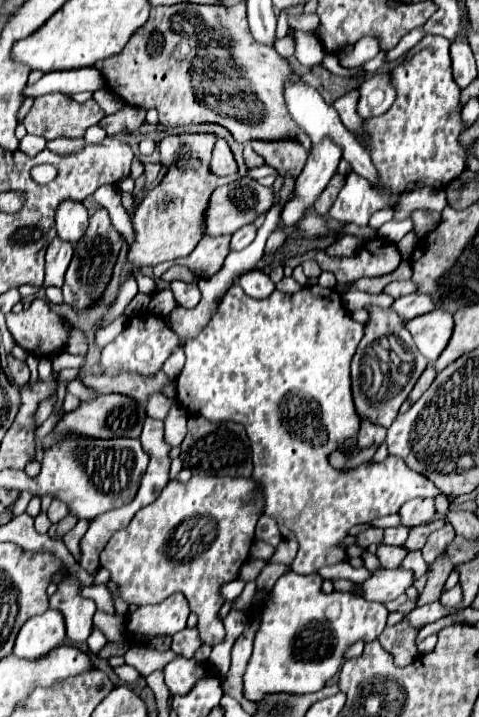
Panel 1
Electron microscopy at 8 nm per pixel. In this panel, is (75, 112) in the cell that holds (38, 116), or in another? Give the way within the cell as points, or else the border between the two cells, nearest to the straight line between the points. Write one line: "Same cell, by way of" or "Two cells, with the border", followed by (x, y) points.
Same cell, by way of (58, 115)

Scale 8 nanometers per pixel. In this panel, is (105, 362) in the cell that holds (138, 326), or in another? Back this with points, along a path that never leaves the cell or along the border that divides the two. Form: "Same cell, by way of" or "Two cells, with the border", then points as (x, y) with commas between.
Same cell, by way of (127, 347)

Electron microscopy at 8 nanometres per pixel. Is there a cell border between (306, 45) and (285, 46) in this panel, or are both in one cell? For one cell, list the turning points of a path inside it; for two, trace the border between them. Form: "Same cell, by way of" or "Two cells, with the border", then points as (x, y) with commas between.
Two cells, with the border (291, 32), (295, 36), (296, 43), (294, 56)

